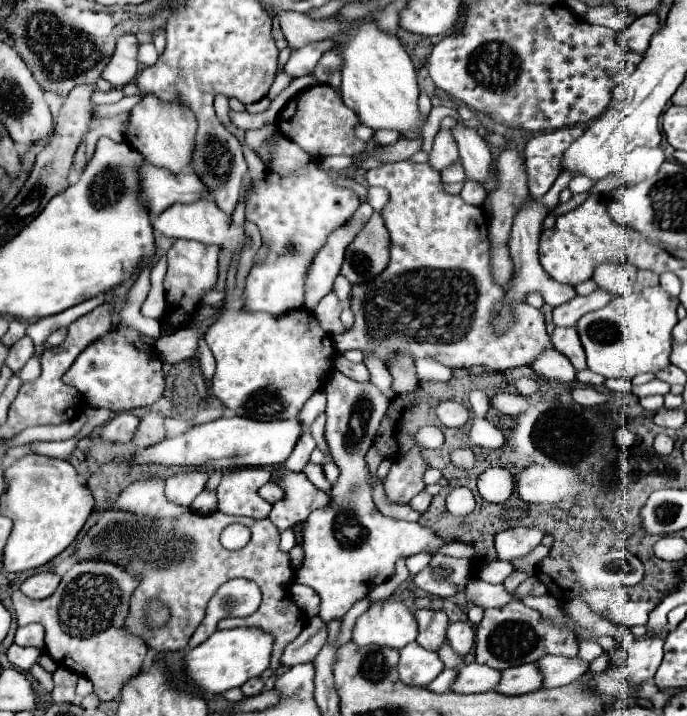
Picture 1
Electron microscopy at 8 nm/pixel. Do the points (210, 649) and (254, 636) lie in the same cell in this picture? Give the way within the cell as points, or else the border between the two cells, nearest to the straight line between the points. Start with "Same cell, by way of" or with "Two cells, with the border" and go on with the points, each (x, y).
Same cell, by way of (225, 649)

